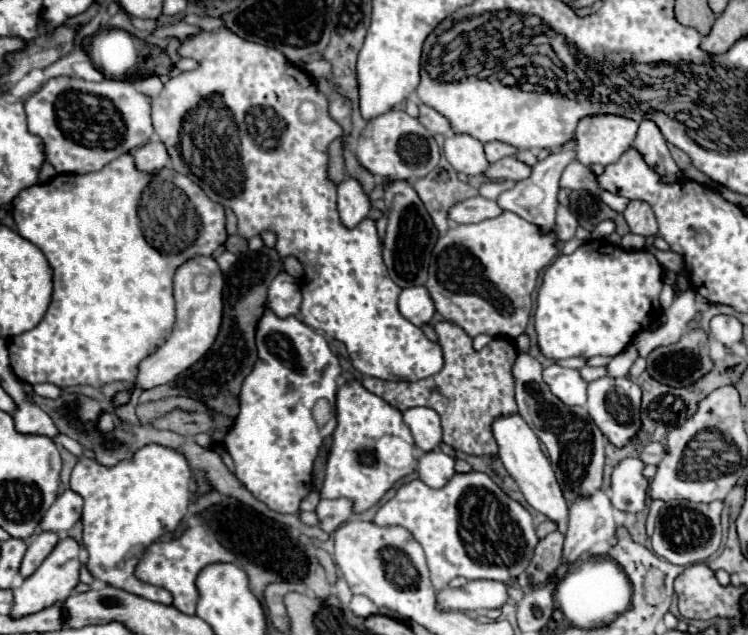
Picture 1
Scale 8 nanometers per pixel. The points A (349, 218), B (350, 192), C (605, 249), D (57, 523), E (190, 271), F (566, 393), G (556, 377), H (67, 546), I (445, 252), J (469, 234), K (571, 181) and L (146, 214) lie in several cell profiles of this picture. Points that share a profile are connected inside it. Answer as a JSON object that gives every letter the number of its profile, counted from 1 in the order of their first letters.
{"A":1,"B":1,"C":2,"D":3,"E":4,"F":5,"G":5,"H":6,"I":7,"J":7,"K":8,"L":9}

